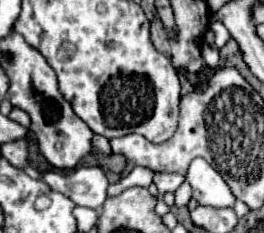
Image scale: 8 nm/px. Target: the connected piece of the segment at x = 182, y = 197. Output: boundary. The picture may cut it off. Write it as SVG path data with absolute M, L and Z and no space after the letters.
M183 182L179 186L179 190L175 190L175 206L181 208L181 206L187 206L187 202L191 200L191 186L187 182Z

